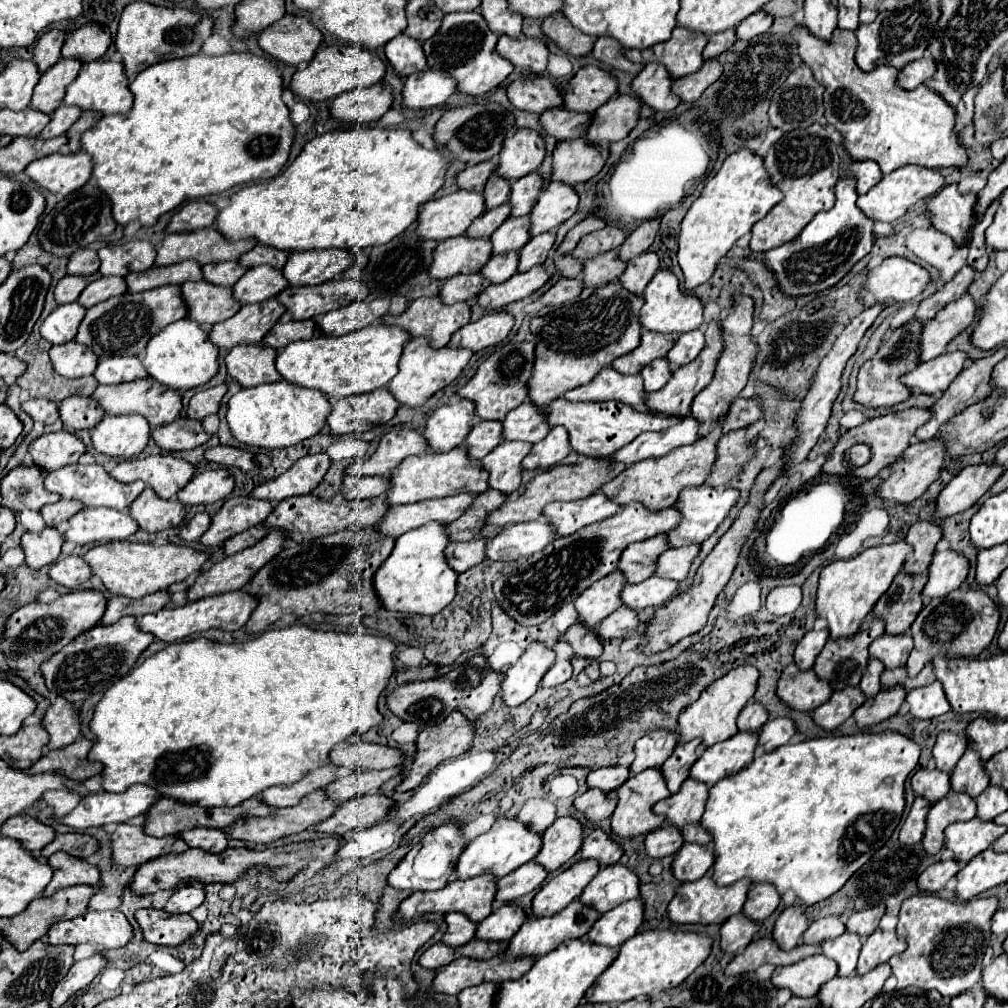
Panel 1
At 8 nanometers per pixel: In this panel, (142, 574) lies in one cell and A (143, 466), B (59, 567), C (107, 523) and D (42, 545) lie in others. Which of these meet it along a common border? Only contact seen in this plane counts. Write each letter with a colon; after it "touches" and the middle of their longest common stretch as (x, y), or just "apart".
A: apart
B: touches (89, 566)
C: touches (111, 540)
D: apart

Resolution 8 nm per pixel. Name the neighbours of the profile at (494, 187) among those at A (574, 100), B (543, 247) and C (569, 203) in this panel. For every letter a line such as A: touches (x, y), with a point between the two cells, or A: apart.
A: apart
B: apart
C: apart

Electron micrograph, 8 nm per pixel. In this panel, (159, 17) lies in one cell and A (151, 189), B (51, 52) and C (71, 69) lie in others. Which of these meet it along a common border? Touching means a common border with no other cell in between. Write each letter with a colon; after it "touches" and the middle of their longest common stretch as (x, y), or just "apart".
A: touches (164, 60)
B: apart
C: apart

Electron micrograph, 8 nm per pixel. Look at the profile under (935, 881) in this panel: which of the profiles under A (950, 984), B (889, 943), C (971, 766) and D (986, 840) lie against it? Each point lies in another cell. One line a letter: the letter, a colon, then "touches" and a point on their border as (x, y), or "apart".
A: touches (927, 893)
B: apart
C: apart
D: touches (957, 862)

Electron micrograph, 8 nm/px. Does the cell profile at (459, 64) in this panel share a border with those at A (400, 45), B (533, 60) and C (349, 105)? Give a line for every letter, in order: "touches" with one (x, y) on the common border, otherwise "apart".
A: touches (424, 55)
B: touches (502, 56)
C: apart

